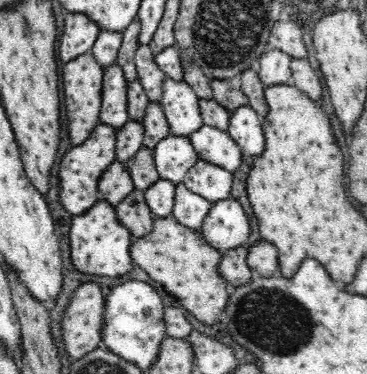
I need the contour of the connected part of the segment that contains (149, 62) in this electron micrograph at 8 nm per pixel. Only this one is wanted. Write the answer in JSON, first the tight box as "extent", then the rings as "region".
{"extent":[135,44,166,102],"region":[[[140,44],[135,51],[135,65],[137,68],[137,79],[144,87],[147,97],[151,102],[160,101],[162,95],[163,80],[166,75],[154,60],[152,49],[145,44]]]}

